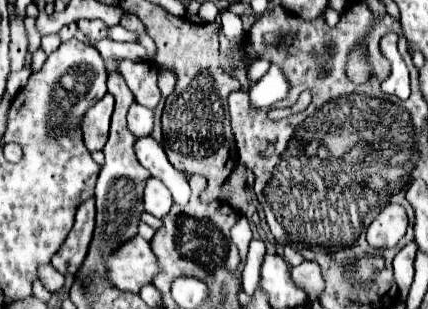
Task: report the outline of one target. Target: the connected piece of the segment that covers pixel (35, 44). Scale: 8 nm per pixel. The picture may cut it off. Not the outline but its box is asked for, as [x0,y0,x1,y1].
[25,17,41,53]

